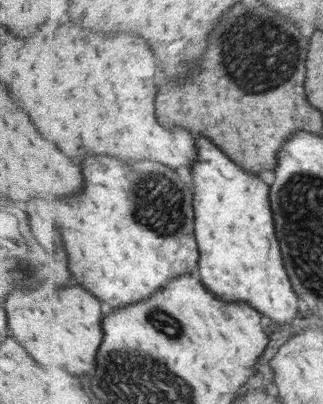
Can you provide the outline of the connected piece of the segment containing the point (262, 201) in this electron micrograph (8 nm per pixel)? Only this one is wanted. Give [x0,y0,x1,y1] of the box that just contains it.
[195,139,299,324]

